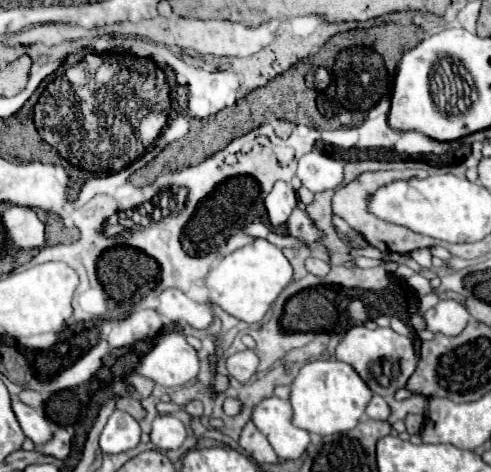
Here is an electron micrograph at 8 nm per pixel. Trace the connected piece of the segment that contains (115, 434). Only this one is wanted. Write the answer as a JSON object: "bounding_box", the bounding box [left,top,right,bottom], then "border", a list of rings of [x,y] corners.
{"bounding_box":[100,411,140,453],"border":[[[114,411],[100,435],[102,453],[124,453],[140,443],[140,425],[124,411]]]}

